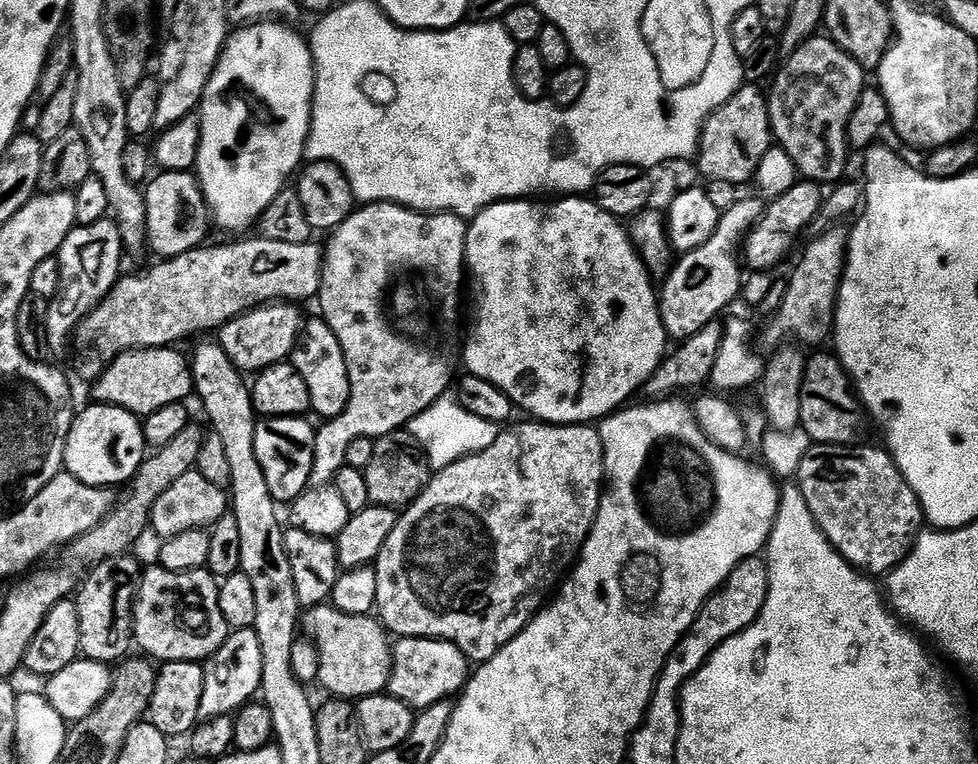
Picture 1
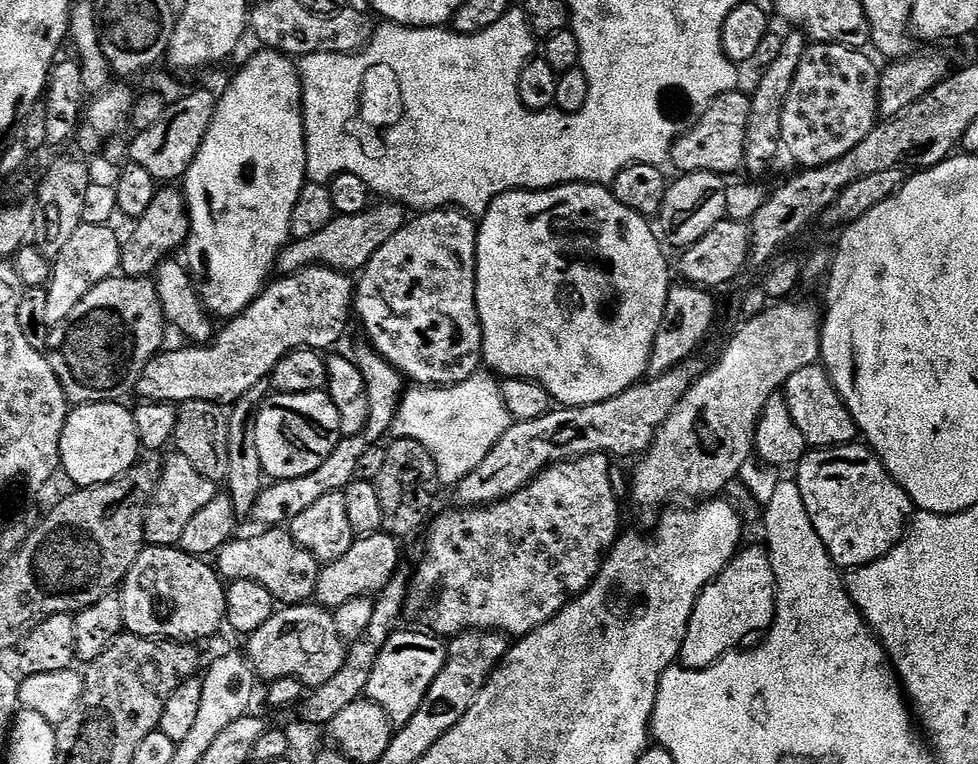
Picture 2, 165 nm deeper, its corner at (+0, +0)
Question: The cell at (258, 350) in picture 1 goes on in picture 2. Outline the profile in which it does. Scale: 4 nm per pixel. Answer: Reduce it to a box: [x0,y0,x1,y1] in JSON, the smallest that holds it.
[136,264,353,406]

